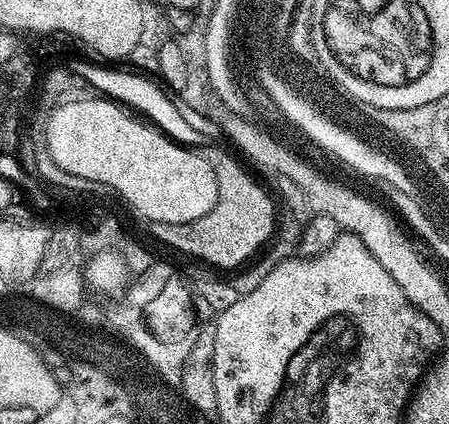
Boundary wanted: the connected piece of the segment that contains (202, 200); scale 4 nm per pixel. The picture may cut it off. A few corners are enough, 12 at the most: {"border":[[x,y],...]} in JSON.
{"border":[[107,97],[57,113],[63,173],[149,224],[218,201],[203,154]]}

